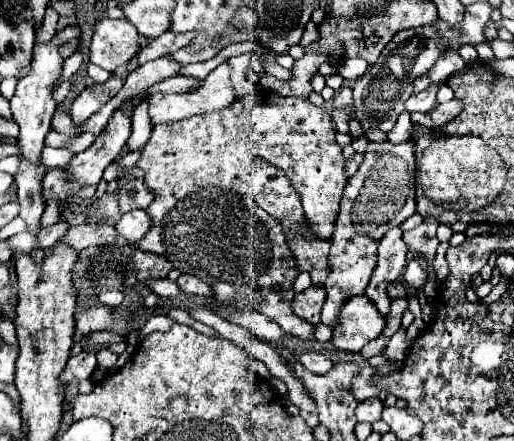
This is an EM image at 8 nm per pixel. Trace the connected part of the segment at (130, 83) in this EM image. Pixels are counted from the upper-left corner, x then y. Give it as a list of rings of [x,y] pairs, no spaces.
[[[163,55],[163,57],[157,57],[153,61],[147,61],[145,65],[139,65],[127,79],[125,79],[125,85],[121,89],[121,97],[119,99],[125,99],[125,97],[135,97],[137,93],[149,89],[151,85],[155,83],[161,83],[169,77],[175,77],[179,75],[181,71],[181,63],[175,61],[171,55]]]

